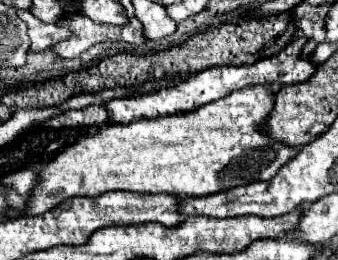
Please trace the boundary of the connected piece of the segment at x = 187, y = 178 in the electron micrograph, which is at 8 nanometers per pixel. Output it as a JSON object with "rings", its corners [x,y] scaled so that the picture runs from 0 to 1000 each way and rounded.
{"rings":[[[805,327],[734,335],[722,350],[692,350],[663,381],[598,404],[568,435],[462,450],[438,465],[391,465],[379,481],[314,481],[272,519],[237,527],[219,558],[207,558],[189,588],[178,588],[154,627],[142,627],[118,658],[118,696],[95,735],[95,773],[83,781],[77,827],[130,819],[207,758],[290,758],[314,735],[349,727],[396,742],[503,742],[533,758],[604,758],[757,696],[799,696],[822,665],[822,650],[882,588],[882,573],[858,573],[858,558],[828,558],[822,542],[793,542],[793,527],[769,512],[769,481],[781,481],[793,435],[805,427],[811,365],[817,342]]]}

